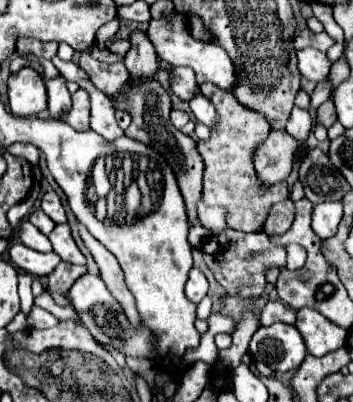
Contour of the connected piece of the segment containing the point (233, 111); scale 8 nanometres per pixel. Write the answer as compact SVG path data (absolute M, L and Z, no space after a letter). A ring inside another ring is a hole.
M211 83L201 85L201 93L215 105L219 111L221 123L215 131L211 131L211 139L199 143L199 153L205 161L205 175L203 175L203 201L207 205L221 205L227 209L227 225L237 231L261 231L263 223L269 215L271 205L285 201L289 197L287 183L275 183L271 187L265 187L253 167L253 155L255 149L267 139L271 125L269 121L241 105L231 93L221 91L219 87Z

